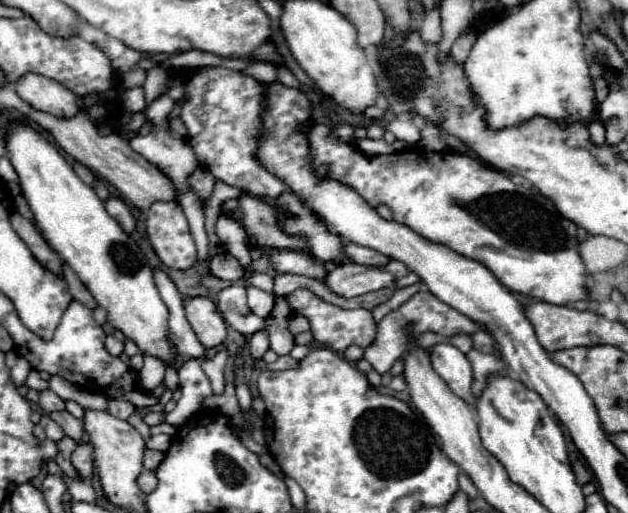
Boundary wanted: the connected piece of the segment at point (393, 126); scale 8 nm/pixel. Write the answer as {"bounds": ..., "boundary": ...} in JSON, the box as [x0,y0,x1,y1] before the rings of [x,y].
{"bounds":[384,116,420,144],"boundary":[[[398,116],[390,124],[386,124],[384,128],[390,130],[398,140],[404,140],[408,144],[416,144],[420,140],[420,124],[410,120],[408,116]]]}

